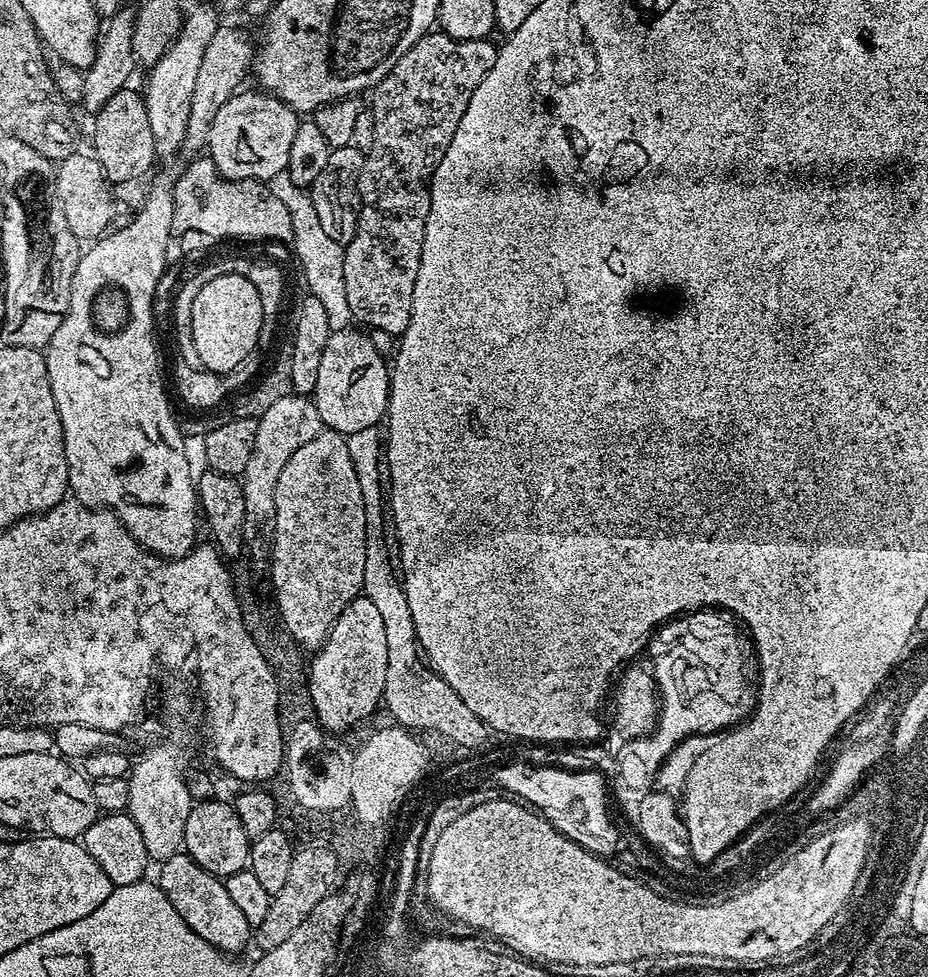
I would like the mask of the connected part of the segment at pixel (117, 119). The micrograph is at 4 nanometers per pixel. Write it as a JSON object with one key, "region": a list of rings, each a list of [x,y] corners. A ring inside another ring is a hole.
{"region":[[[134,88],[114,94],[95,115],[93,155],[103,168],[104,177],[113,185],[130,182],[144,175],[156,162],[153,135],[146,115],[143,95]]]}

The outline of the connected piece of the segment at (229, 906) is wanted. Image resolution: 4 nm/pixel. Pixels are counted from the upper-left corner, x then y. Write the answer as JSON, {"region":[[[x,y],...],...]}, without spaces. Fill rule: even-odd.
{"region":[[[183,850],[163,861],[159,868],[160,889],[166,894],[166,898],[170,898],[170,906],[178,910],[186,926],[190,926],[190,930],[194,930],[198,938],[206,938],[210,946],[229,954],[240,954],[236,952],[250,944],[254,928],[246,922],[246,917],[238,910],[237,904],[233,903],[221,877],[202,870],[202,866],[198,866],[198,862],[194,862],[194,858],[190,858]]]}

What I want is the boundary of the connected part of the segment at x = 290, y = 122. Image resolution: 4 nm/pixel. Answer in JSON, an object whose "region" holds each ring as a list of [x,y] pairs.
{"region":[[[237,91],[222,105],[218,114],[214,114],[206,156],[226,180],[272,182],[290,162],[290,145],[300,125],[298,113],[263,91],[244,91]]]}

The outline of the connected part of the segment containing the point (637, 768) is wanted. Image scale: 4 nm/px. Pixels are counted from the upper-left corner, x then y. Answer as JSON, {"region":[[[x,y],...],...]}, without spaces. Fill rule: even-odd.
{"region":[[[697,610],[687,617],[688,625],[684,628],[684,633],[680,636],[680,641],[673,646],[669,652],[664,652],[656,660],[656,668],[654,667],[654,675],[656,679],[656,689],[659,692],[659,716],[656,720],[656,727],[646,736],[638,737],[625,745],[622,750],[614,756],[616,762],[616,796],[620,799],[623,809],[632,808],[637,801],[644,800],[646,794],[650,794],[656,787],[656,775],[664,772],[664,763],[668,760],[680,743],[689,740],[691,736],[710,736],[713,732],[723,732],[751,717],[756,710],[756,702],[760,694],[760,662],[756,654],[756,646],[752,642],[751,636],[738,623],[735,616],[731,612],[723,610]]]}

